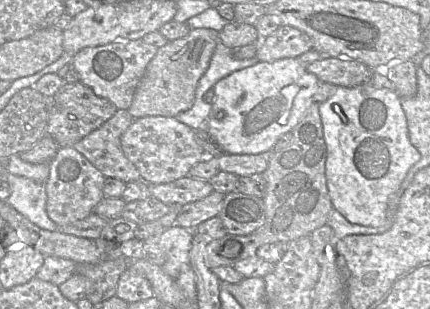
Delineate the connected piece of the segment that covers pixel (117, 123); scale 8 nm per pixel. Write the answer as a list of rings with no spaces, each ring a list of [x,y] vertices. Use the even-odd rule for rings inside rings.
[[[125,109],[115,114],[73,147],[81,153],[105,178],[117,178],[124,183],[141,180],[134,164],[124,155],[121,137],[134,118]]]

